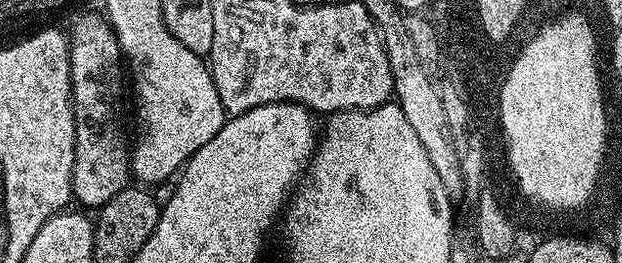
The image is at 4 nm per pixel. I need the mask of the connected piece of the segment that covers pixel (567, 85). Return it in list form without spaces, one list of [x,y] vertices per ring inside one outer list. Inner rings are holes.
[[[566,17],[561,23],[551,25],[548,30],[541,34],[540,39],[533,42],[533,46],[525,50],[525,55],[519,57],[516,67],[509,78],[509,87],[503,89],[503,99],[499,104],[499,110],[503,115],[502,125],[505,131],[509,131],[509,151],[513,159],[513,167],[517,167],[516,190],[519,189],[529,199],[534,199],[537,203],[542,203],[545,207],[550,207],[553,211],[573,211],[576,207],[581,207],[585,202],[588,204],[594,198],[601,171],[601,158],[605,155],[605,103],[601,100],[601,79],[597,76],[597,50],[599,43],[589,39],[590,33],[595,29],[594,24],[581,17]]]

